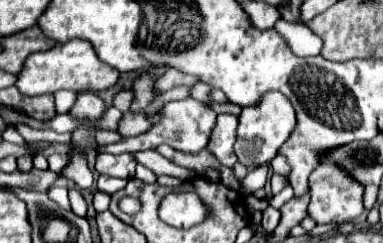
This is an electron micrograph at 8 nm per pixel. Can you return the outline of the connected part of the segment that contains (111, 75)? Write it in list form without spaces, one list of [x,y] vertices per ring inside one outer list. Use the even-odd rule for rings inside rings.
[[[70,40],[66,44],[56,44],[48,52],[28,56],[24,70],[18,74],[16,88],[22,90],[26,96],[42,96],[54,94],[58,90],[74,90],[74,92],[100,92],[118,82],[120,72],[112,66],[104,64],[92,46],[86,40]]]

